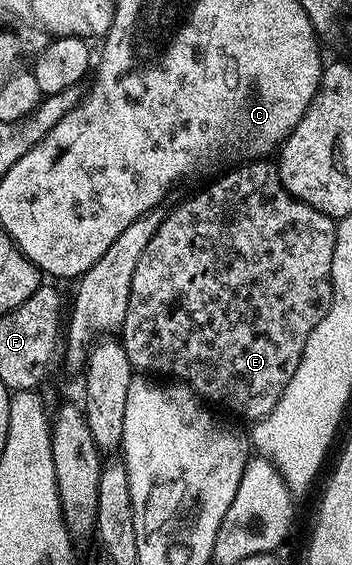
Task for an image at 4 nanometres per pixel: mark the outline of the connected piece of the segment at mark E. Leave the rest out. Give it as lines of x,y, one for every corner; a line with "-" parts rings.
247,161
242,165
235,165
226,173
220,174
216,183
208,185
204,191
196,193
192,199
184,201
180,207
175,207
164,214
161,225
150,241
145,245
145,251
137,261
137,269
133,269
131,278
131,292
129,293
129,305
125,313
121,342
125,353
129,357
132,368
143,373
155,373
160,371
160,376
174,377
182,381
202,397
208,404
220,403
228,407
235,415
243,419
258,421
267,416
281,401
281,393
285,385
289,385
289,377
297,369
297,365
303,356
305,341
309,341
309,333
317,329
317,321
329,313
331,304
331,266
333,265
333,245
335,244
336,220
330,219
325,213
305,205
299,199
294,199
283,188
283,182
279,179
279,169
271,161

